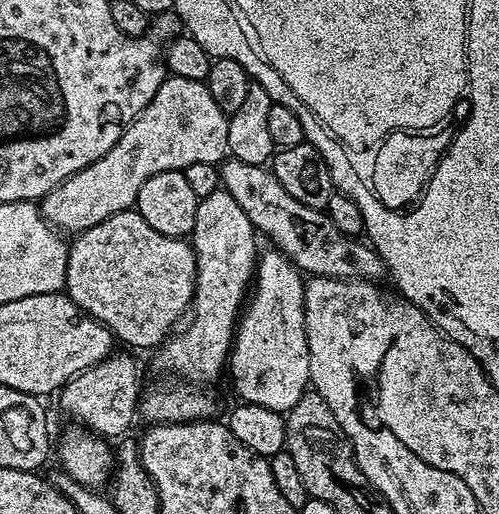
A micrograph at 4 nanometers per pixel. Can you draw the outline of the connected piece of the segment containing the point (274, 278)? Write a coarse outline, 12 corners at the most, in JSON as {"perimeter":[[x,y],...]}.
{"perimeter":[[257,258],[229,374],[243,402],[307,393],[305,278]]}

